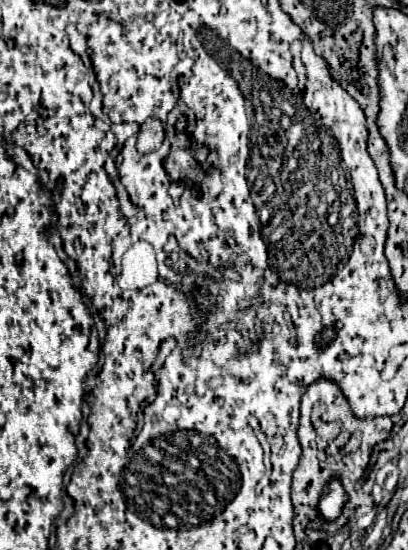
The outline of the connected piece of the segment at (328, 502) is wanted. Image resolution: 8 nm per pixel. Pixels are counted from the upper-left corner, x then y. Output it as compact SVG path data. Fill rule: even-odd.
M341 483L331 485L331 489L325 493L325 497L321 499L321 505L319 505L323 517L327 517L327 519L335 519L335 517L341 515L341 507L345 505L347 497L345 497L345 495L339 495L339 493L343 493Z

